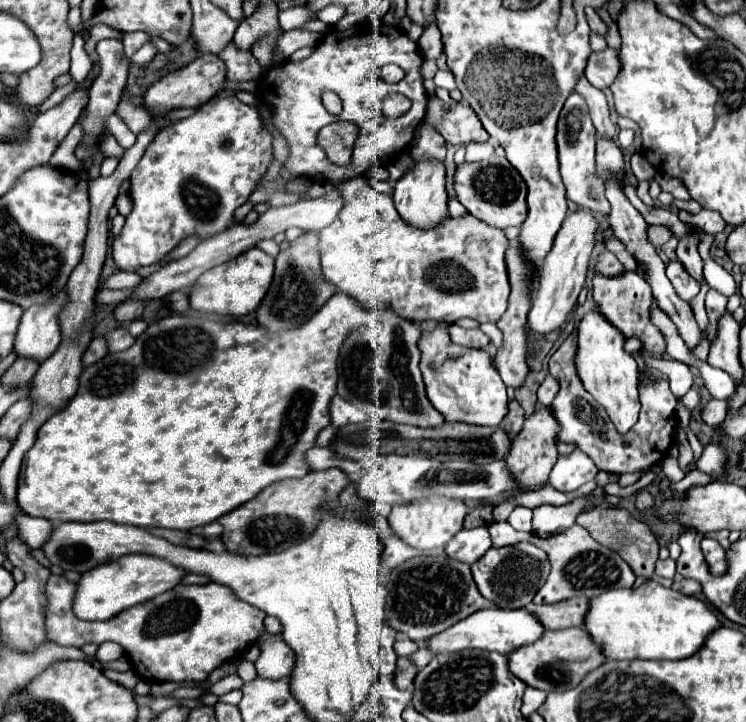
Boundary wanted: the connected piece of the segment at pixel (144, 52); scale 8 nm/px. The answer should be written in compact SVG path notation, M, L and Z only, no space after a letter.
M146 43L146 45L142 45L142 49L138 51L138 53L134 53L132 57L130 57L130 61L134 63L134 65L146 65L152 57L156 55L156 47L152 45L152 43Z

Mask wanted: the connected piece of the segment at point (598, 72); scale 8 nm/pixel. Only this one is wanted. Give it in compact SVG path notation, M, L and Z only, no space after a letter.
M608 47L602 53L592 53L590 61L584 69L584 77L596 87L596 89L608 89L614 79L618 77L620 71L620 63L616 53Z

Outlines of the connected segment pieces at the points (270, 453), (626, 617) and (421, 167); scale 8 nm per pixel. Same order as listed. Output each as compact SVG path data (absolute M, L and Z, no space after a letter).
M336 293L306 325L290 333L266 333L262 327L244 323L216 323L200 317L168 315L158 323L152 323L136 343L122 351L110 353L102 361L90 365L80 375L80 389L74 399L58 413L54 413L40 429L34 447L26 453L24 485L18 489L16 503L22 513L30 517L42 517L52 523L64 521L114 521L136 527L164 527L190 531L206 523L216 521L224 513L230 513L238 505L256 497L266 485L282 479L302 477L310 467L302 459L304 453L316 445L318 433L330 425L328 405L336 395L336 361L338 351L348 333L370 321L372 313L366 311L356 299L346 293Z
M656 581L640 587L614 589L590 599L586 629L598 641L608 659L688 659L702 649L708 635L720 627L716 611L702 599L666 589Z
M422 159L422 161L414 161L412 167L394 183L394 205L400 213L400 217L414 227L434 227L438 225L446 215L448 215L448 193L446 193L446 169L444 169L444 161L438 159Z

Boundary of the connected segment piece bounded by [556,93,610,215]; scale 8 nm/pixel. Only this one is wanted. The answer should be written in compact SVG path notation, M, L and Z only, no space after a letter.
M572 93L562 109L562 117L558 121L558 157L560 157L560 173L566 185L568 199L580 207L588 207L592 213L610 213L610 203L604 197L604 183L594 177L594 143L596 131L592 119L588 115L588 105L580 93Z

